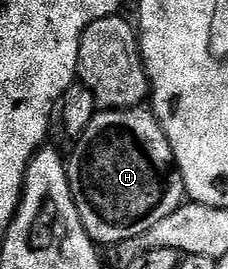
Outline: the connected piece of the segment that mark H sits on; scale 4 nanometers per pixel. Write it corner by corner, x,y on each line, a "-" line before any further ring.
148,106
128,107
122,111
98,110
91,125
87,125
82,135
76,136
74,143
77,144
73,152
67,155
69,184
79,217
94,243
128,244
129,240
145,235
151,225
159,225
163,217
171,217
171,213
186,202
183,177
173,161
173,150

